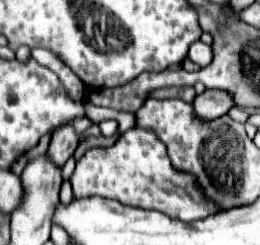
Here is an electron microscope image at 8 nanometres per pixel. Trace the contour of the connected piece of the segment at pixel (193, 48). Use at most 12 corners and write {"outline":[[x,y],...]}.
{"outline":[[202,41],[190,45],[188,59],[200,67],[212,61],[210,45]]}

